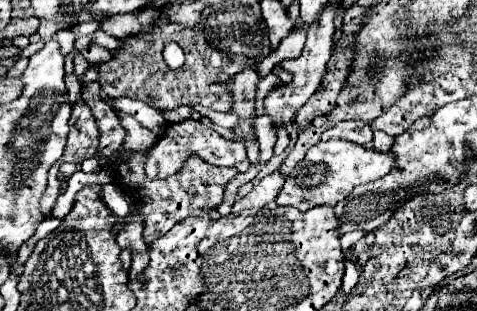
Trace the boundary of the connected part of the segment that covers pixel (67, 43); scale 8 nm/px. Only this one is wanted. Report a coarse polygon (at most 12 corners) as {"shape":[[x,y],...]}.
{"shape":[[68,29],[54,35],[63,55],[74,48],[76,37]]}

